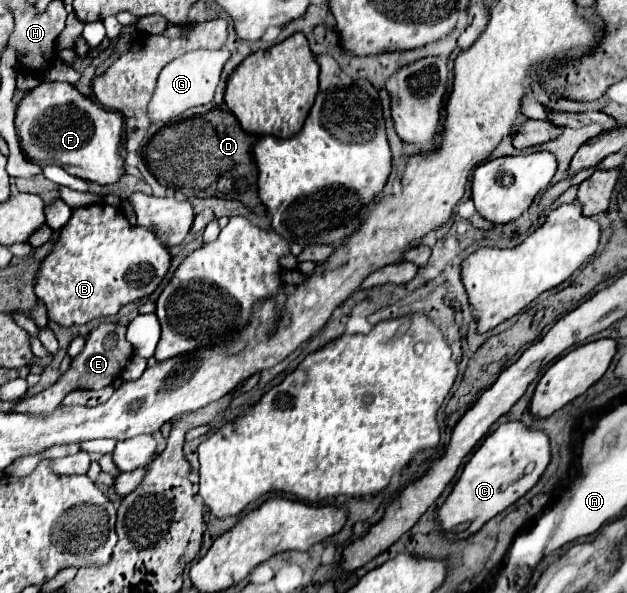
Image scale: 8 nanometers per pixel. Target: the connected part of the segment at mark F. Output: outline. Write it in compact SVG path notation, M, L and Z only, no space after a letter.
M58 81L40 83L36 89L28 91L28 95L18 103L18 111L16 111L16 129L18 129L20 147L30 161L40 165L60 165L70 175L98 185L116 183L124 175L124 159L118 153L122 143L122 127L124 121L120 113L96 105L92 99L84 97L78 89L74 89L74 85L58 83Z

